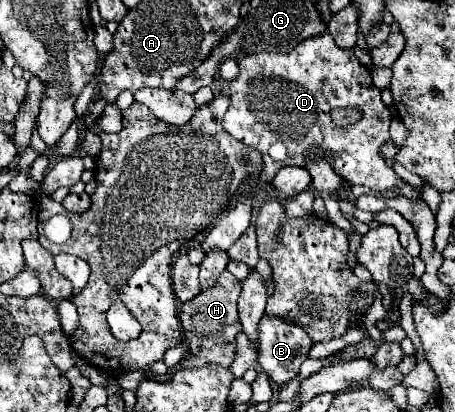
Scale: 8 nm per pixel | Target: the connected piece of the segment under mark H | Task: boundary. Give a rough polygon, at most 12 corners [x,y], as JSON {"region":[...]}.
{"region":[[223,272],[183,302],[179,320],[191,358],[181,366],[235,358],[241,282]]}

